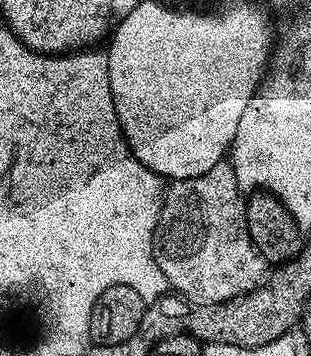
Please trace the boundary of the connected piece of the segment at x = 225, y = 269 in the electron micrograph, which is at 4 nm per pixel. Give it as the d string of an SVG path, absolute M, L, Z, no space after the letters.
M222 161L219 165L215 165L215 169L211 169L203 177L175 179L168 184L164 200L161 204L161 219L157 223L155 247L159 252L157 255L157 264L159 265L159 269L163 269L163 277L167 277L170 288L172 288L176 294L184 295L185 298L190 299L193 303L202 303L203 305L226 303L229 299L234 299L240 295L247 295L250 291L256 291L257 288L266 286L267 264L265 260L257 254L255 248L253 248L253 242L249 236L249 226L245 220L245 199L237 184L232 162Z

